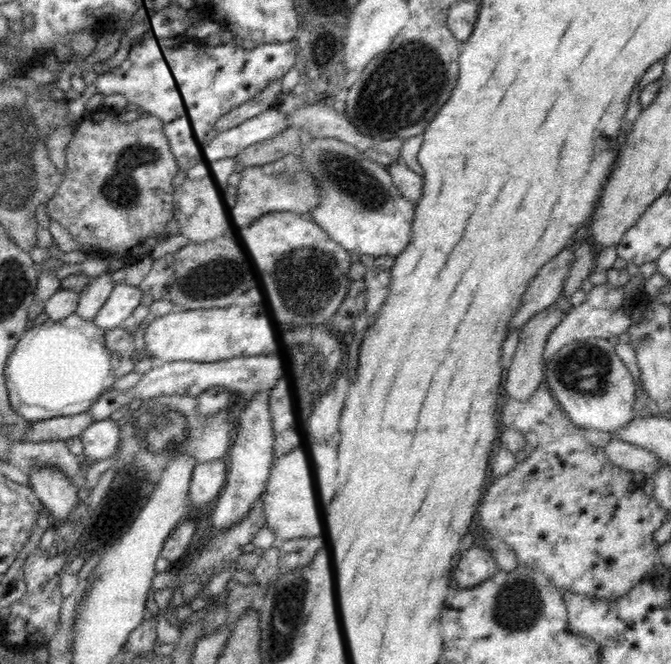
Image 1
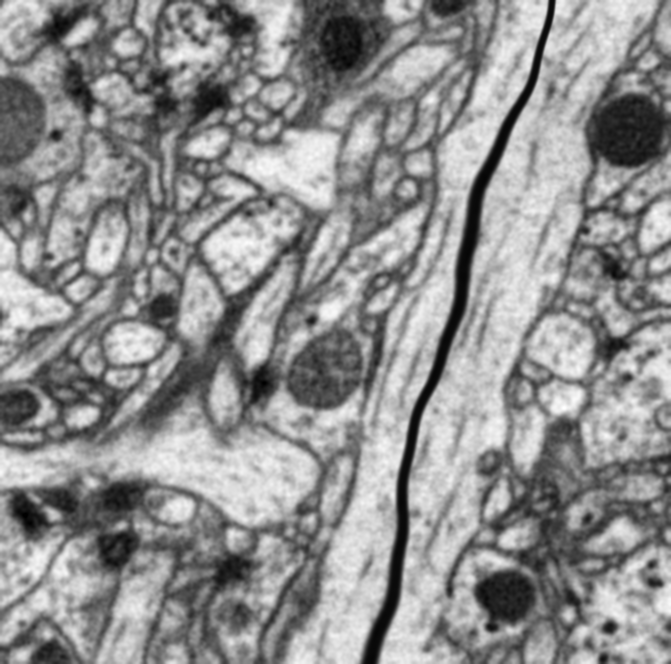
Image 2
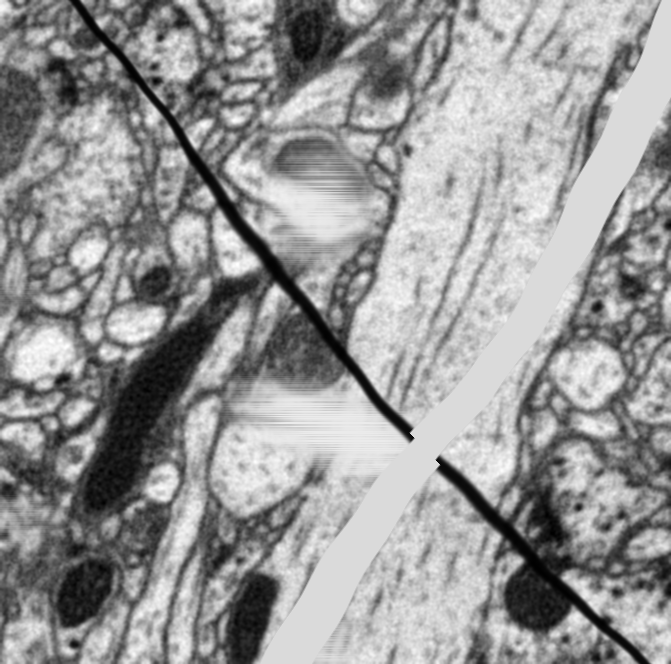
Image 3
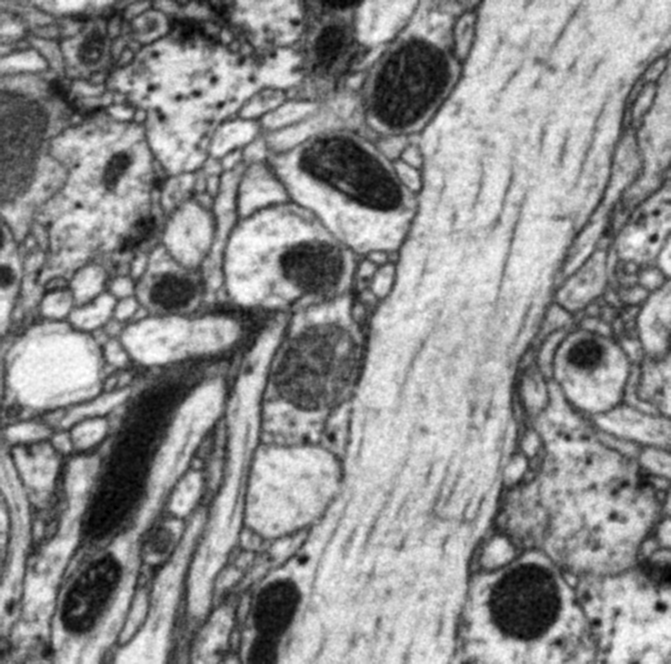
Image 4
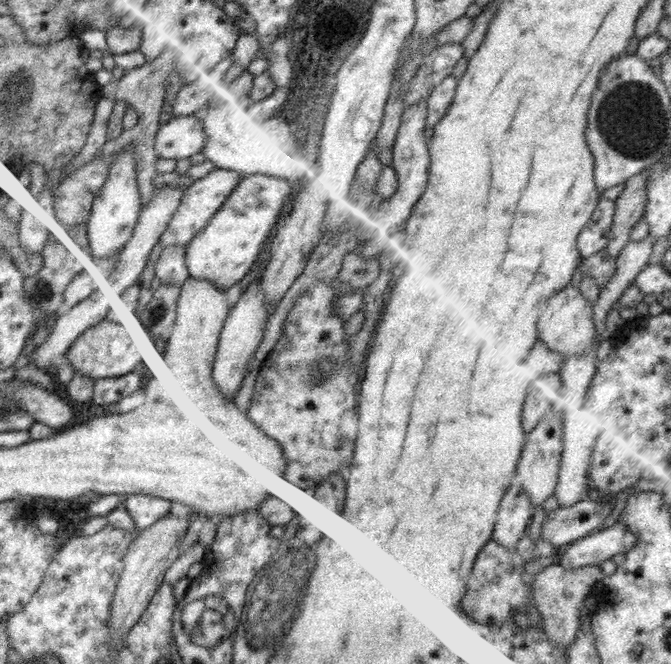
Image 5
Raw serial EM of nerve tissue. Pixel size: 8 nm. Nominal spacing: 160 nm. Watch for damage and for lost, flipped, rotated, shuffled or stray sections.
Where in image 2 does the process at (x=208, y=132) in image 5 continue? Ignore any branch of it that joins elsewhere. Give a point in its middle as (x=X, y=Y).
(x=301, y=164)

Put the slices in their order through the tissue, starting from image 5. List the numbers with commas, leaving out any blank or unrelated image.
5, 2, 3, 4, 1

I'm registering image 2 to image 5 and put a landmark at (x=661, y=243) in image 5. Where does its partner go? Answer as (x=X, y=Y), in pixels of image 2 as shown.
(x=649, y=250)

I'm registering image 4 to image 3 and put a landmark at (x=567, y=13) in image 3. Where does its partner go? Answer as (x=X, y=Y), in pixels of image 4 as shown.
(x=588, y=22)

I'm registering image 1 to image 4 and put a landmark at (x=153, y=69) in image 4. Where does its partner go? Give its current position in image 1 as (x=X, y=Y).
(x=159, y=67)

